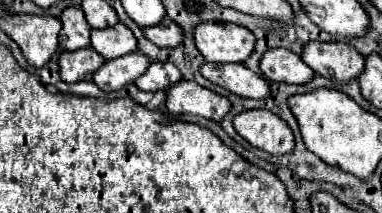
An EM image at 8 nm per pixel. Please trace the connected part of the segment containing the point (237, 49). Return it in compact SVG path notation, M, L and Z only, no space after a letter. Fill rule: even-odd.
M201 22L193 28L197 50L207 62L243 62L255 46L255 36L237 24Z

